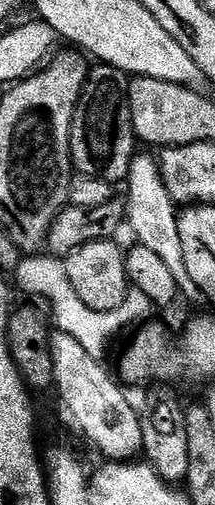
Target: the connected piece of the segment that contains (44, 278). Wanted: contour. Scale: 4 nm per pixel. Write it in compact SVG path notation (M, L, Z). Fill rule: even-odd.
M37 252L32 256L22 257L16 268L17 286L29 298L42 298L49 305L48 313L51 315L51 322L60 333L67 336L75 336L91 356L100 359L102 353L109 346L109 341L120 332L124 326L129 326L132 322L141 322L149 313L154 313L154 307L149 302L147 296L137 289L130 289L128 296L111 312L95 312L87 308L75 296L75 288L71 288L67 268L60 258L50 258L48 253ZM53 313L53 318L52 314Z

